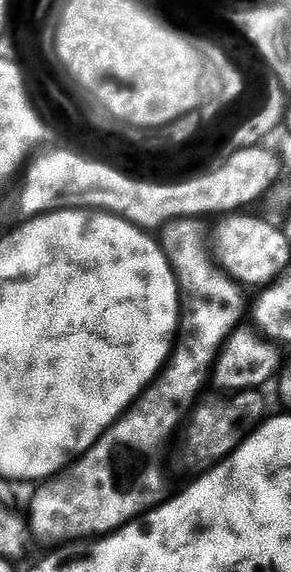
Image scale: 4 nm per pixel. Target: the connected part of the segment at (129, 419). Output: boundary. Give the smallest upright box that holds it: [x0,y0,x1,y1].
[27,218,247,544]

